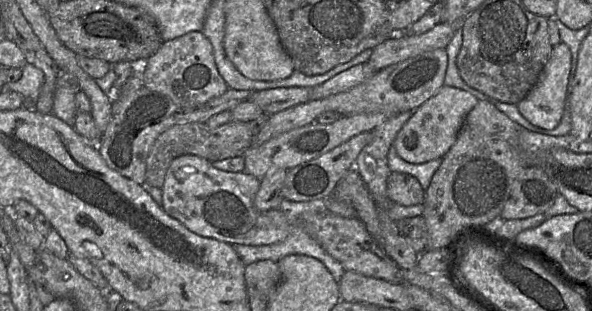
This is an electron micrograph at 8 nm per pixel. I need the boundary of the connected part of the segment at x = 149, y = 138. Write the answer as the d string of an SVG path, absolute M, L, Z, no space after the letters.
M145 86L137 89L123 89L112 100L111 118L101 136L98 151L106 164L120 175L138 185L145 184L146 159L157 137L175 124L206 123L213 115L231 110L241 102L247 101L250 91L228 88L221 96L195 107L181 107L167 96L151 91Z

